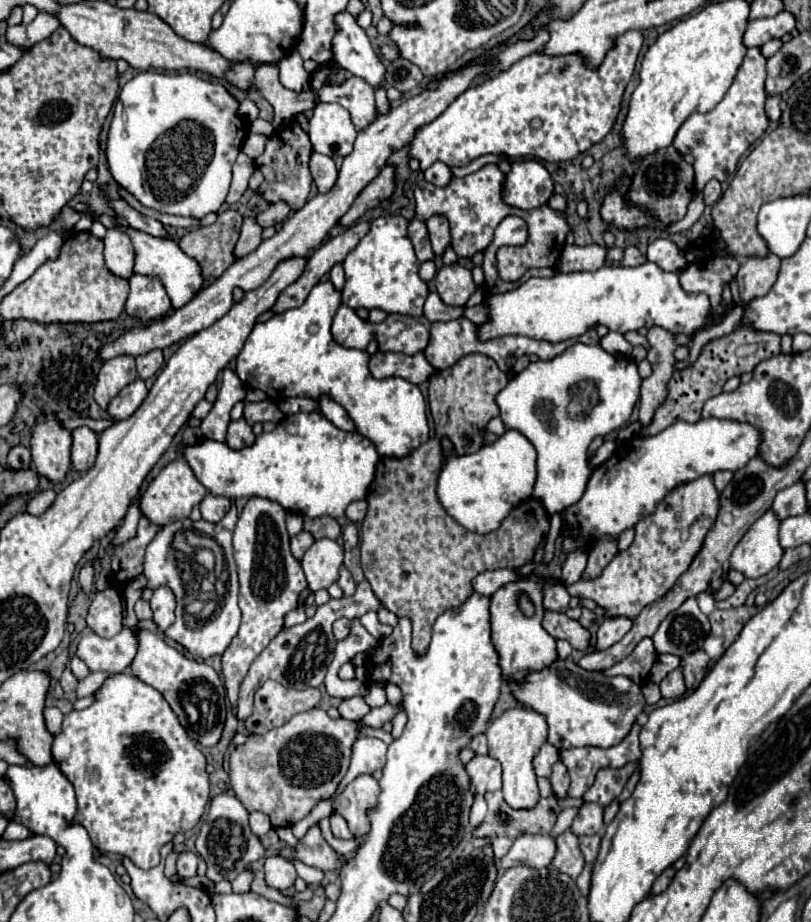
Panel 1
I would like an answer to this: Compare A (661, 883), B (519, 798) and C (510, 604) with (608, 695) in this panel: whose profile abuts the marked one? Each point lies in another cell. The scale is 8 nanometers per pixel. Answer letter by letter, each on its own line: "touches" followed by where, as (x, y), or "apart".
A: apart
B: touches (542, 714)
C: touches (530, 671)

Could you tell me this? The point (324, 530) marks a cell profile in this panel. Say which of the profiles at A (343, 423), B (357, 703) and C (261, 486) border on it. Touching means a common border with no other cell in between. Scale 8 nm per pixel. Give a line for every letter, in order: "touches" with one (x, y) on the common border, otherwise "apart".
A: apart
B: apart
C: touches (319, 516)

